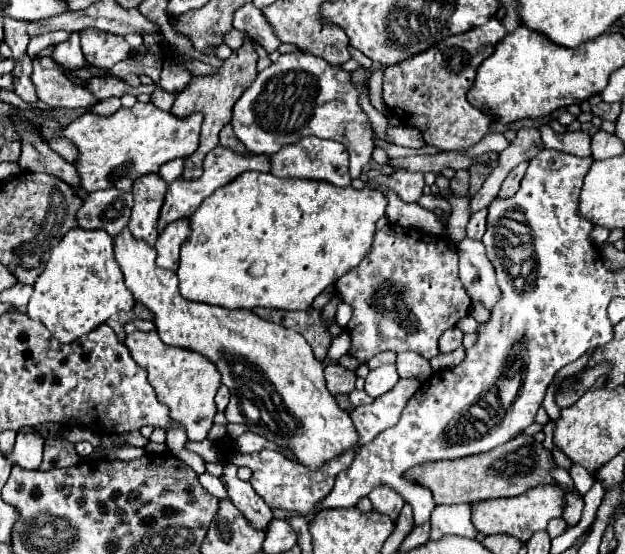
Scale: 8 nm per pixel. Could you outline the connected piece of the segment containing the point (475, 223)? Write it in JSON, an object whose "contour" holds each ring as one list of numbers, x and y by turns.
{"contour":[[479,210,475,214,471,214,471,220,467,224,467,236,469,238,477,238,481,240,485,234,485,218,487,218,487,210]]}

